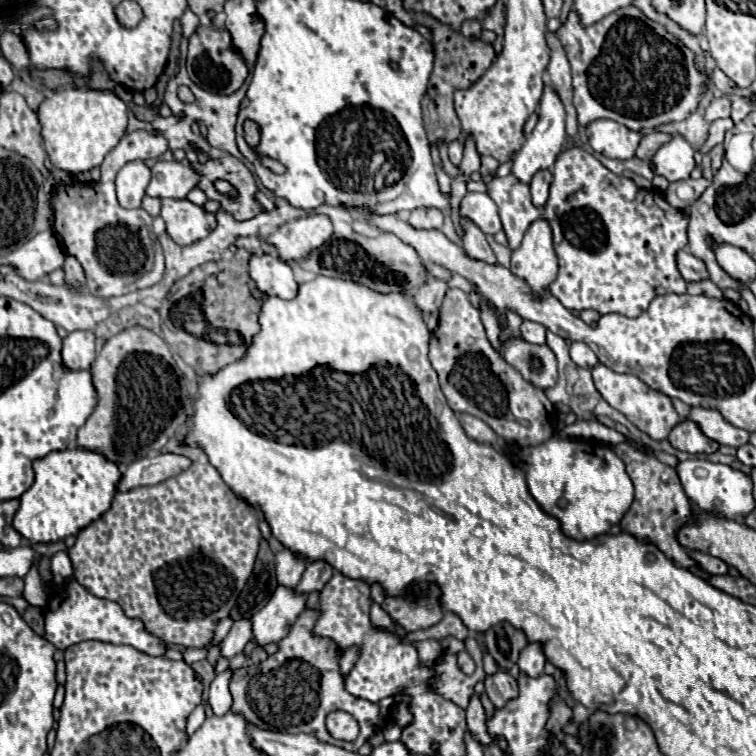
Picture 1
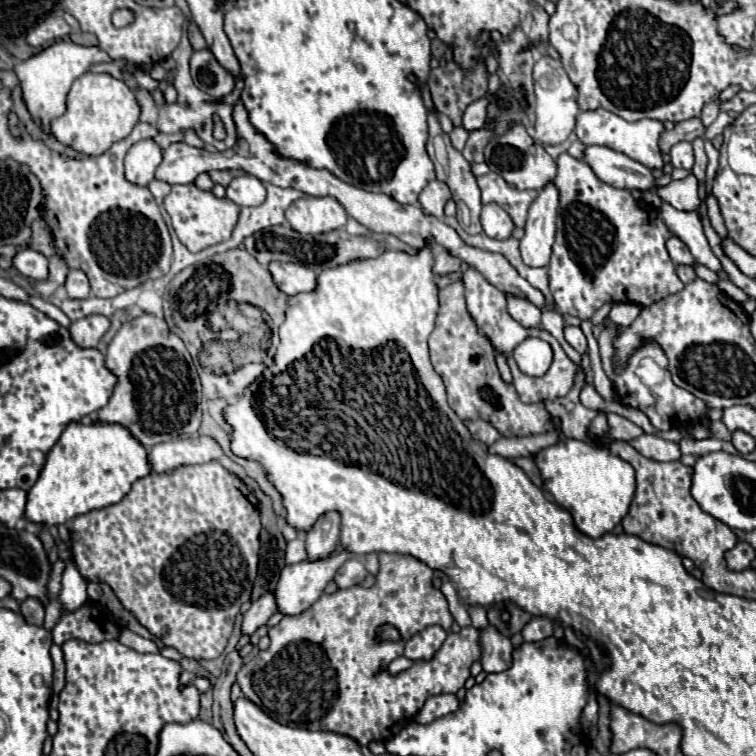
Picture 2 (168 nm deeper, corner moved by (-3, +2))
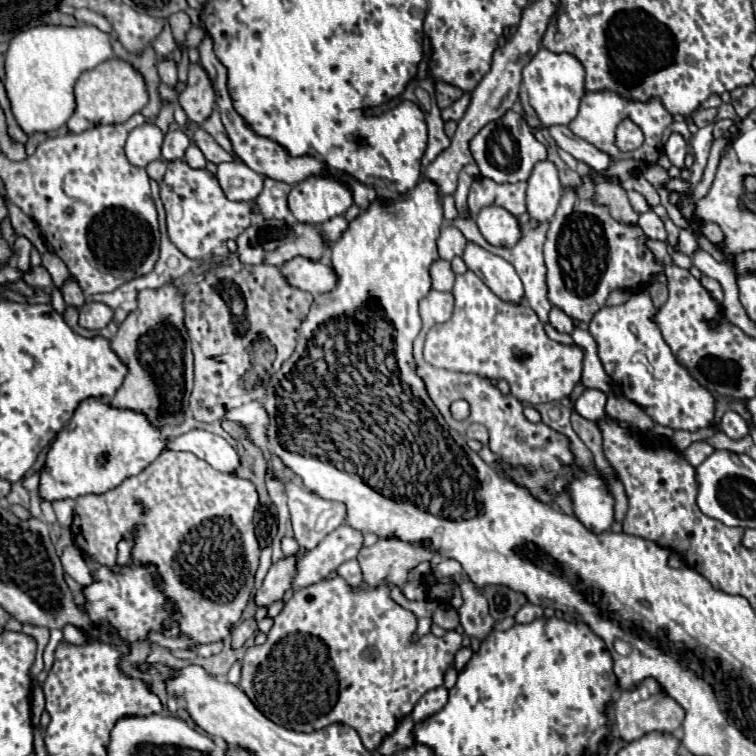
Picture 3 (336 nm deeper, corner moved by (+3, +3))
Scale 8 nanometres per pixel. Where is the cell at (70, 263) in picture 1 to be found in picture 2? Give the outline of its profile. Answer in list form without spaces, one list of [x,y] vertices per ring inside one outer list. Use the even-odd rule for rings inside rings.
[[[71,269],[69,271],[65,287],[67,287],[67,293],[69,293],[71,299],[85,299],[85,297],[89,297],[87,275],[83,271],[79,271],[79,269]]]

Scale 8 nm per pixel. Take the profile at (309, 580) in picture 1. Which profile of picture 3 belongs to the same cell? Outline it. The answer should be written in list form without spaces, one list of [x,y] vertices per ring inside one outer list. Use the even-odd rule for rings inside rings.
[[[274,453],[271,454],[271,462],[277,476],[285,485],[287,496],[289,496],[289,512],[291,512],[295,540],[299,542],[301,548],[313,550],[329,532],[333,532],[339,524],[345,522],[345,504],[331,502],[331,500],[321,500],[319,496],[313,496],[313,492],[309,492],[297,478],[291,478],[292,474],[285,472],[282,461]]]

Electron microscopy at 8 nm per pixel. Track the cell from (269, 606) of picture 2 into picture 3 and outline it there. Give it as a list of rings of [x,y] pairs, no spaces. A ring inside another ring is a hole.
[[[293,556],[293,558],[283,558],[283,560],[279,560],[277,564],[273,564],[273,566],[269,568],[269,572],[267,572],[267,576],[265,576],[265,580],[263,580],[263,586],[257,590],[255,600],[253,600],[253,602],[257,604],[257,608],[269,608],[273,602],[281,600],[283,594],[289,590],[289,576],[293,576],[293,560],[297,560],[297,556]]]

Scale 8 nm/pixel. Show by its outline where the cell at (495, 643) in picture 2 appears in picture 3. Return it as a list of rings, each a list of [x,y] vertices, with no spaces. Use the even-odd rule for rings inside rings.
[[[467,578],[461,584],[461,594],[463,594],[463,606],[459,608],[461,626],[469,638],[477,638],[483,642],[495,626],[495,620],[489,616],[487,610],[487,600],[483,592],[477,590],[475,584],[469,582]]]

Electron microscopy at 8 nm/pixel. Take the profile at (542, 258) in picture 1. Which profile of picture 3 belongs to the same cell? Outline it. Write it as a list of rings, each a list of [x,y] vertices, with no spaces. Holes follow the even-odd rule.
[[[545,160],[533,168],[531,178],[527,180],[527,212],[535,222],[547,222],[553,218],[563,186],[557,176],[557,168]]]

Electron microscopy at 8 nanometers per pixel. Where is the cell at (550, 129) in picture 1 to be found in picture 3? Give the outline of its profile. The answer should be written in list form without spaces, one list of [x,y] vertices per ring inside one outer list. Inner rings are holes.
[[[541,48],[533,60],[523,68],[523,86],[529,94],[529,102],[537,112],[541,126],[551,128],[557,124],[569,124],[579,110],[579,102],[585,94],[583,88],[585,72],[575,56],[569,54],[553,54],[547,48]]]

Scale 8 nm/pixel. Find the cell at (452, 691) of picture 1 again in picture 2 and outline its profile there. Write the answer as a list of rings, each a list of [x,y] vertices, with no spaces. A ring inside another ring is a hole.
[[[379,553],[379,565],[377,583],[371,589],[355,585],[351,589],[337,589],[331,595],[323,593],[319,601],[315,601],[311,609],[299,613],[299,617],[283,617],[275,627],[271,627],[269,649],[259,651],[241,667],[237,675],[243,695],[259,705],[269,717],[289,727],[335,731],[353,737],[361,745],[369,745],[371,741],[387,741],[389,737],[395,737],[395,733],[413,721],[427,697],[439,693],[457,693],[471,675],[469,669],[473,661],[481,657],[479,631],[475,627],[465,627],[459,633],[449,633],[437,655],[433,655],[429,661],[415,661],[409,669],[391,675],[387,667],[393,659],[403,655],[403,645],[407,639],[429,625],[449,627],[453,617],[443,593],[431,585],[433,569],[423,565],[423,561],[411,555]],[[381,625],[393,625],[399,631],[401,641],[379,639],[377,629]]]

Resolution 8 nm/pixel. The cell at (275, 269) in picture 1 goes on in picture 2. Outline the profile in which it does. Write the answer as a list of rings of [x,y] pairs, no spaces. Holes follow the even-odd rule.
[[[273,261],[269,265],[269,271],[275,279],[275,283],[279,285],[281,291],[285,291],[287,295],[299,295],[299,293],[309,293],[311,289],[315,289],[315,273],[311,269],[307,269],[305,265],[291,265],[291,263],[279,263]]]

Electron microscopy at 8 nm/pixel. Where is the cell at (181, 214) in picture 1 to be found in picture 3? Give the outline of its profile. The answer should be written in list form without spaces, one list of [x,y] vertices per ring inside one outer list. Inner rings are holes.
[[[187,162],[169,164],[167,172],[161,180],[161,200],[167,212],[167,230],[169,238],[185,256],[207,260],[211,252],[221,246],[225,240],[235,240],[249,224],[249,208],[253,202],[231,202],[223,194],[217,178],[213,178],[207,170],[193,170]]]

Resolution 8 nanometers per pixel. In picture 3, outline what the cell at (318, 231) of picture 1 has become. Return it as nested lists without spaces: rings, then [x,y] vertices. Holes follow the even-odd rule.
[[[313,176],[293,186],[289,192],[289,210],[297,222],[325,224],[341,216],[353,204],[349,188],[337,180]]]

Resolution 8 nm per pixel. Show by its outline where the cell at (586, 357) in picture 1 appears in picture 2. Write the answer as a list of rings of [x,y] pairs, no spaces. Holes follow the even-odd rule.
[[[565,325],[565,339],[567,339],[567,343],[569,343],[575,351],[579,351],[579,353],[585,353],[585,351],[587,351],[587,339],[585,339],[581,327]]]

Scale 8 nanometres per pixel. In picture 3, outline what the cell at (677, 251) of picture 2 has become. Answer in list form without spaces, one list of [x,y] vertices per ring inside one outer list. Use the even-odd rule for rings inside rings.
[[[649,210],[649,212],[641,214],[637,224],[643,228],[643,232],[647,234],[647,238],[651,238],[651,240],[661,240],[661,242],[665,242],[665,240],[667,240],[665,226],[663,226],[663,222],[655,216],[655,212],[651,212],[651,210]]]

